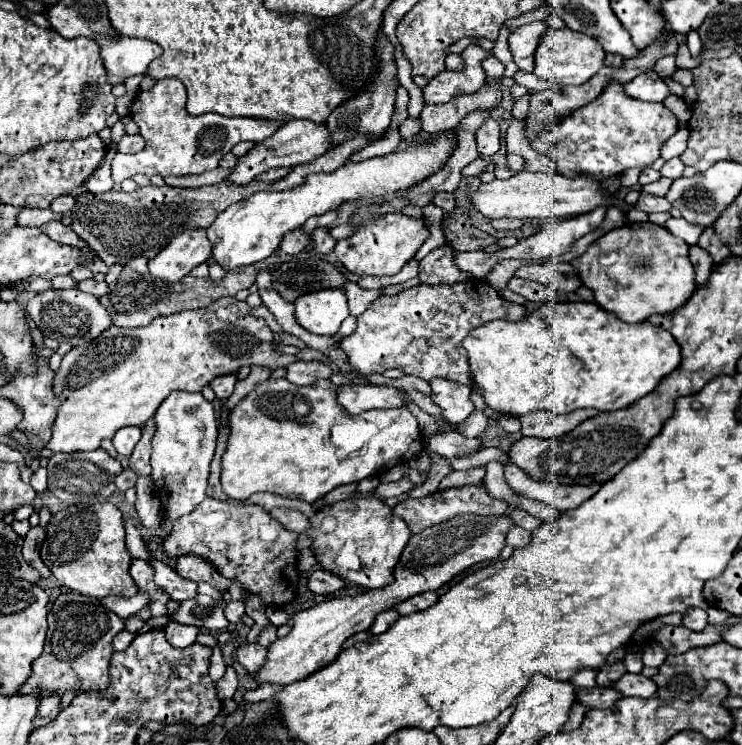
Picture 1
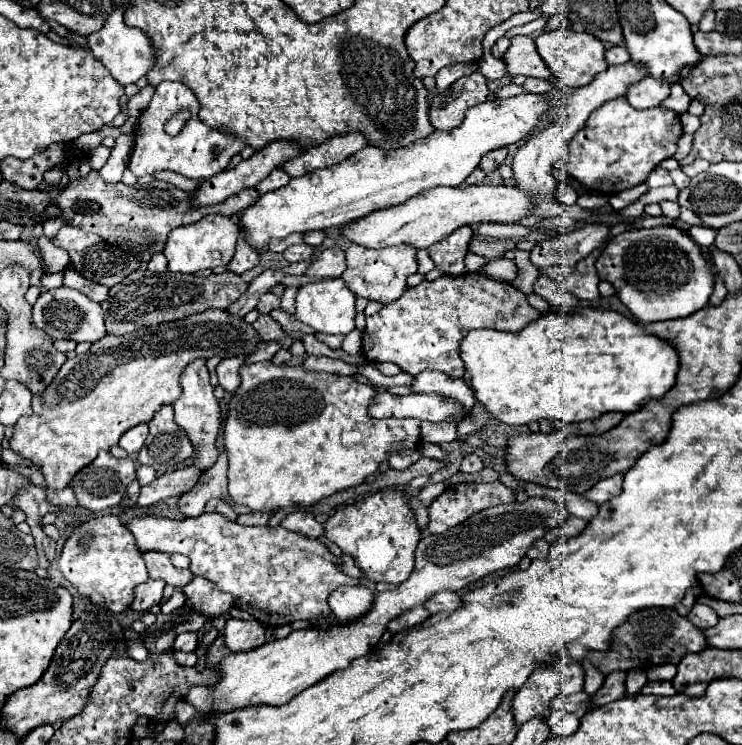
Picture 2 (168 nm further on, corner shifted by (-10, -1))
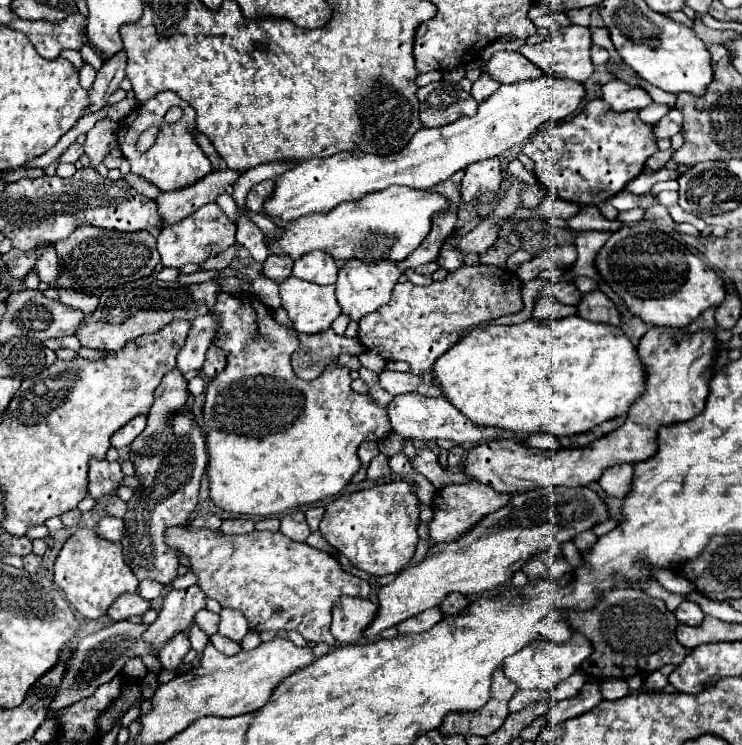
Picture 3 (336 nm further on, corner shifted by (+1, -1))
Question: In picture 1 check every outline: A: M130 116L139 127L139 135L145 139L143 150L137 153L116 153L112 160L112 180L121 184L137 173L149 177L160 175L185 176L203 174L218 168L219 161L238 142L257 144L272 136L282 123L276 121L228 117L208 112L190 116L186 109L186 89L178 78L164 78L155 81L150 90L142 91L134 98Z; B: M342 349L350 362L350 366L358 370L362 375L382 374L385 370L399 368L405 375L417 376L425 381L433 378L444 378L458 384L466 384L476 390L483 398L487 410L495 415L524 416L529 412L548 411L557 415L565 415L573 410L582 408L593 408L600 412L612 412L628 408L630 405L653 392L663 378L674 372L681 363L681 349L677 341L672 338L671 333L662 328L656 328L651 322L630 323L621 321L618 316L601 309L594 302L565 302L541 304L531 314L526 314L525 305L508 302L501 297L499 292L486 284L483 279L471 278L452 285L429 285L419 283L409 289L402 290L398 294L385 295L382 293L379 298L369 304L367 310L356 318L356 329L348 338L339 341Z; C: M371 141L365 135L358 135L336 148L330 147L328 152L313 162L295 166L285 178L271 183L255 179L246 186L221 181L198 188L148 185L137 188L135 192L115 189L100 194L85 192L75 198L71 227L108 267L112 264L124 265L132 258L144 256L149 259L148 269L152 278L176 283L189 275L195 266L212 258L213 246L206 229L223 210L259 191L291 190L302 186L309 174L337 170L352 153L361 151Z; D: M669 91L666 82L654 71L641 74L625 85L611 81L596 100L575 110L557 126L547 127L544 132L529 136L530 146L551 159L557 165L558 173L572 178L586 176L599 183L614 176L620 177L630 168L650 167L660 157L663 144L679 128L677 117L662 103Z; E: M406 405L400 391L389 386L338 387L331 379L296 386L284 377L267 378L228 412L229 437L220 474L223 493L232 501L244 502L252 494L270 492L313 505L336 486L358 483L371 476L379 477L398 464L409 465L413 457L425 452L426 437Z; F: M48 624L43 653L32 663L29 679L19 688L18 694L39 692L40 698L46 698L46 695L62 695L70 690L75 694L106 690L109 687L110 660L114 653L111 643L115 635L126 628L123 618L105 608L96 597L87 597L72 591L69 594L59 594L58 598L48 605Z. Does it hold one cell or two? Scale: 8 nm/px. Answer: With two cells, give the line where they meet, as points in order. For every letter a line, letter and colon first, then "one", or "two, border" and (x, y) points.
A: one
B: two, border (526, 316), (516, 321), (493, 319), (464, 336), (461, 345), (467, 355), (473, 387)
C: two, border (205, 229), (192, 228), (177, 232), (149, 259)
D: two, border (623, 85), (622, 90), (629, 97), (661, 102)
E: two, border (338, 387), (336, 399), (351, 414), (358, 414), (377, 408), (405, 407)
F: one

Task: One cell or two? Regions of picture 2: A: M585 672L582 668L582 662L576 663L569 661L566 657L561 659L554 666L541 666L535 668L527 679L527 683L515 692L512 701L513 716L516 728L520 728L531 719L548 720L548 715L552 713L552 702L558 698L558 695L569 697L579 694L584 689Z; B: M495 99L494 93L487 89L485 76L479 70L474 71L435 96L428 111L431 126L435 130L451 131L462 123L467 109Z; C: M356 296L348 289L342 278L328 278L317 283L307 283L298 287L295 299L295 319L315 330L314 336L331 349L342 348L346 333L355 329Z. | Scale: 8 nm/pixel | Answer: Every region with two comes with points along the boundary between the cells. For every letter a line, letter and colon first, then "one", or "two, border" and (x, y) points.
A: one
B: one
C: two, border (315, 332), (341, 333), (344, 335)

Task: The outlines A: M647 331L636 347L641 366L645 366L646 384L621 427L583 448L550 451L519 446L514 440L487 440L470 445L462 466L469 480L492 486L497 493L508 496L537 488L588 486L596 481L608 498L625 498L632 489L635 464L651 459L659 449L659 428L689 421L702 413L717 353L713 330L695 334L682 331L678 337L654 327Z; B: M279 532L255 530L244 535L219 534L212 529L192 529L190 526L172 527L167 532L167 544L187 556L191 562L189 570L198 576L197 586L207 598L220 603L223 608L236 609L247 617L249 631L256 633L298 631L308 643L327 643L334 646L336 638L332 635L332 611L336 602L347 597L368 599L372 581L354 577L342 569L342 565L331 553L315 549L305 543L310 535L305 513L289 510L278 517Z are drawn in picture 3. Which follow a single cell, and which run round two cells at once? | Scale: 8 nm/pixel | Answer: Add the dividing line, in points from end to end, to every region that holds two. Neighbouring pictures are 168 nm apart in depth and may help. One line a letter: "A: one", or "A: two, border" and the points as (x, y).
A: two, border (634, 464), (625, 462), (610, 466), (597, 481)
B: two, border (279, 532), (281, 531), (293, 540), (304, 542)

